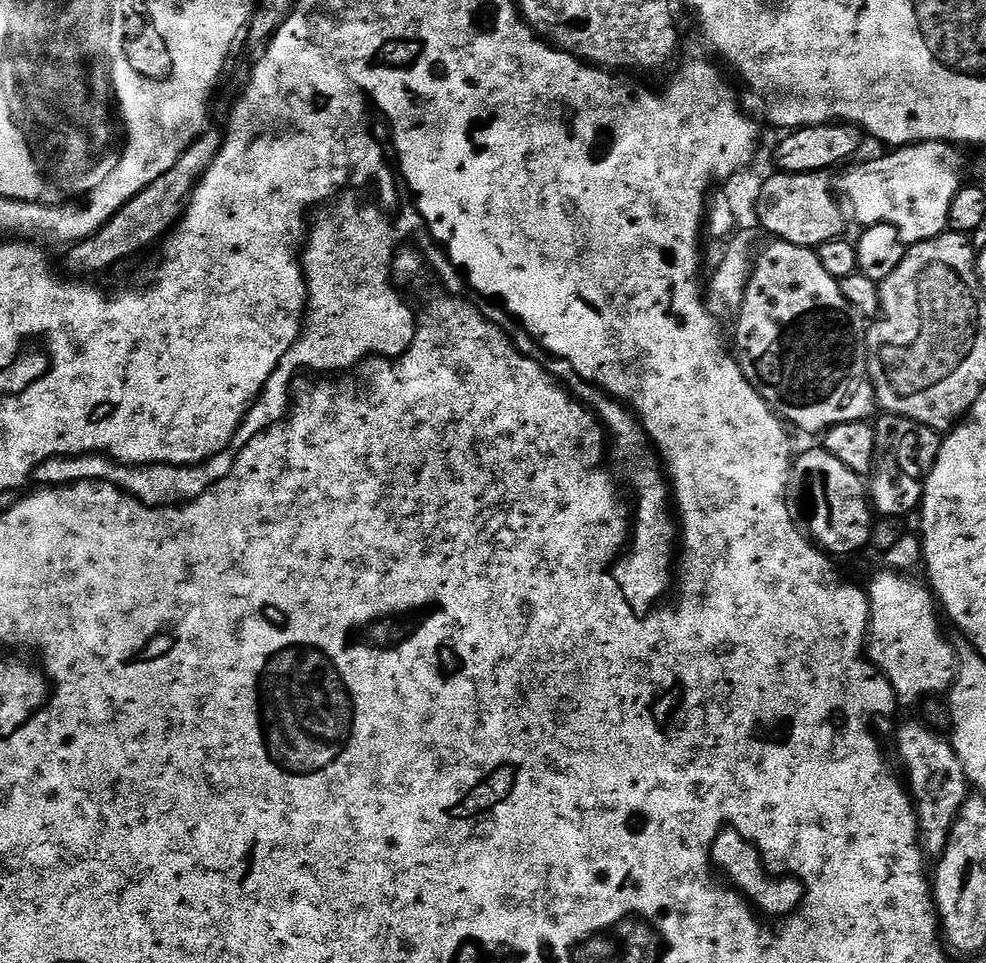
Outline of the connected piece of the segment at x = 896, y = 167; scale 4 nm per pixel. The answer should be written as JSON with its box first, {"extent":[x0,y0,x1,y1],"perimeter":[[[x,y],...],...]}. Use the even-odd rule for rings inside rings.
{"extent":[838,140,964,246],"perimeter":[[[935,140],[900,146],[889,152],[892,152],[889,156],[856,164],[849,172],[841,174],[838,192],[850,209],[851,219],[853,216],[860,226],[894,226],[894,230],[898,230],[898,238],[902,238],[906,246],[932,240],[949,231],[951,203],[962,187],[960,171],[964,168],[964,160],[960,157],[961,149]]]}

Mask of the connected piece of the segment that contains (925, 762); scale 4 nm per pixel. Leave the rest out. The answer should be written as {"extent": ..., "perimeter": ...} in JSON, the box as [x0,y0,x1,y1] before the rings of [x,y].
{"extent":[896,724,970,854],"perimeter":[[[904,724],[896,732],[896,756],[900,759],[903,779],[916,806],[916,821],[920,823],[922,844],[929,853],[939,854],[948,844],[948,835],[956,821],[956,815],[962,810],[966,798],[970,795],[970,785],[962,770],[962,762],[958,762],[958,754],[951,743],[944,740],[936,732],[931,732],[924,724]]]}

